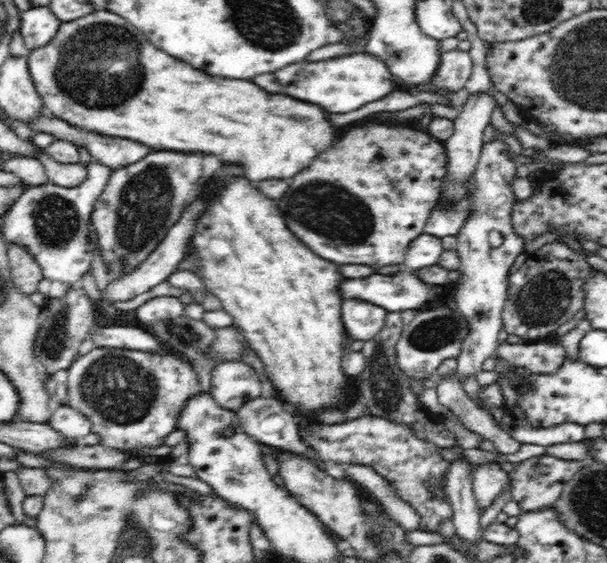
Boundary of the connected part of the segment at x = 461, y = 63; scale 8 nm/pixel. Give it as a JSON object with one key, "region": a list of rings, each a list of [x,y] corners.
{"region":[[[453,49],[441,54],[441,62],[437,66],[435,76],[419,86],[408,87],[408,90],[424,90],[432,91],[435,89],[447,89],[453,92],[461,90],[465,87],[465,82],[469,80],[469,76],[474,72],[473,59],[469,51]]]}

